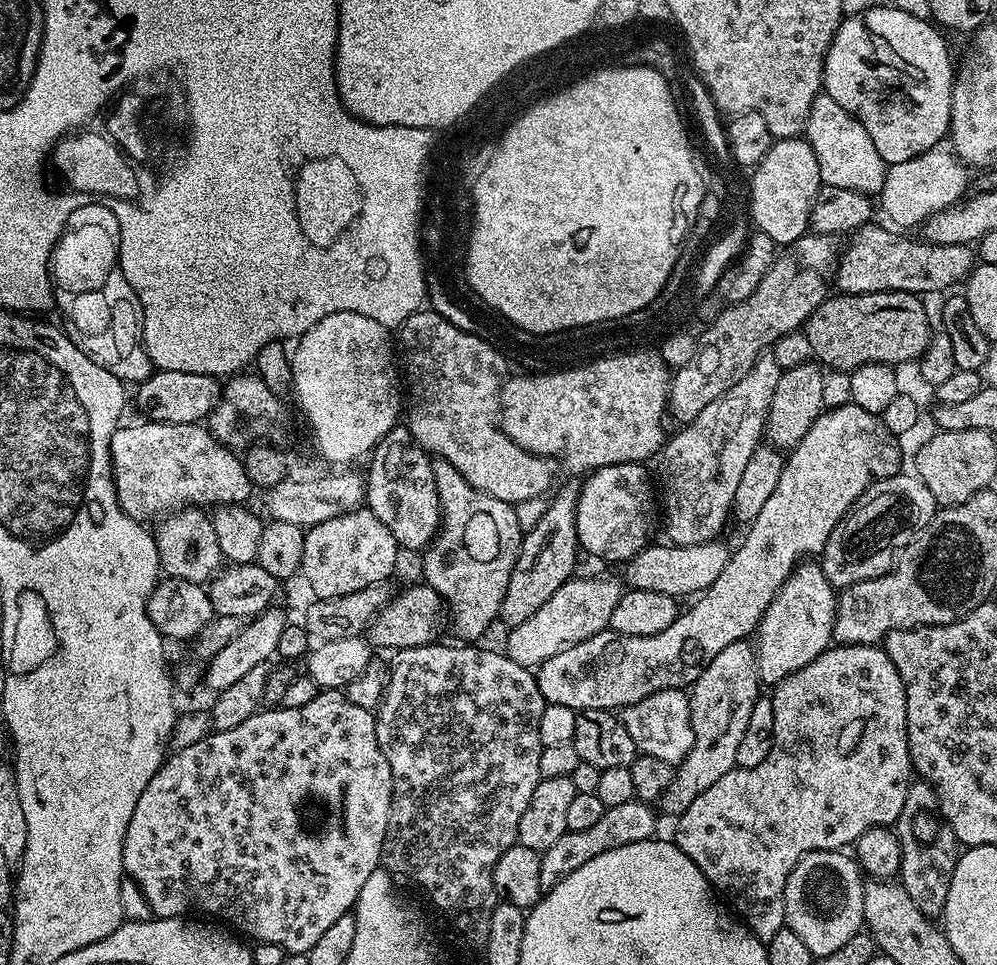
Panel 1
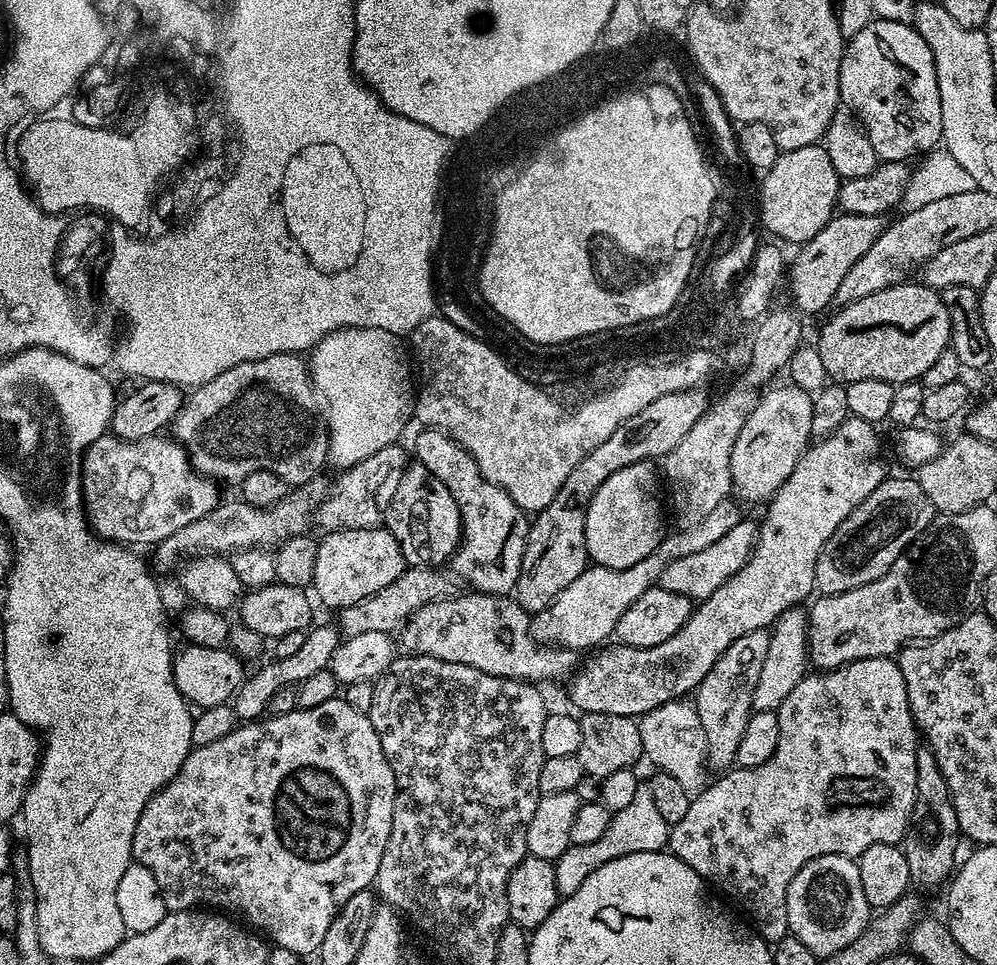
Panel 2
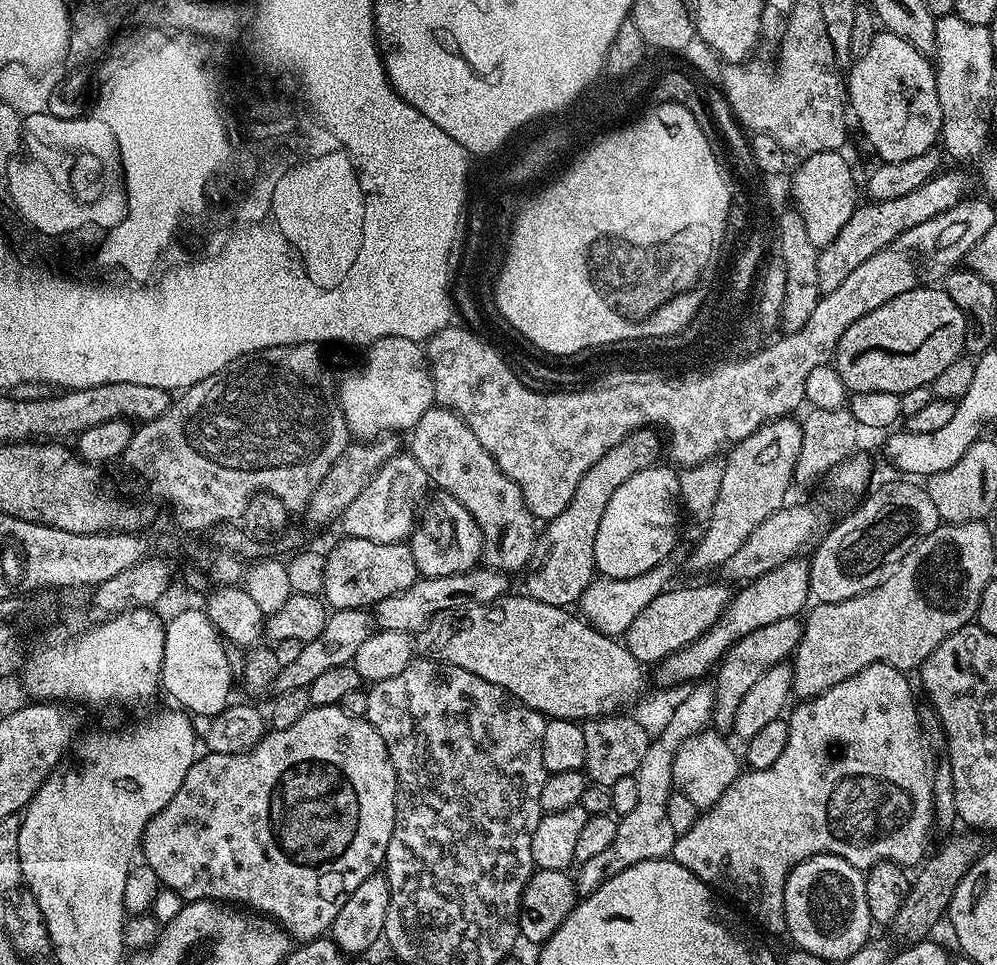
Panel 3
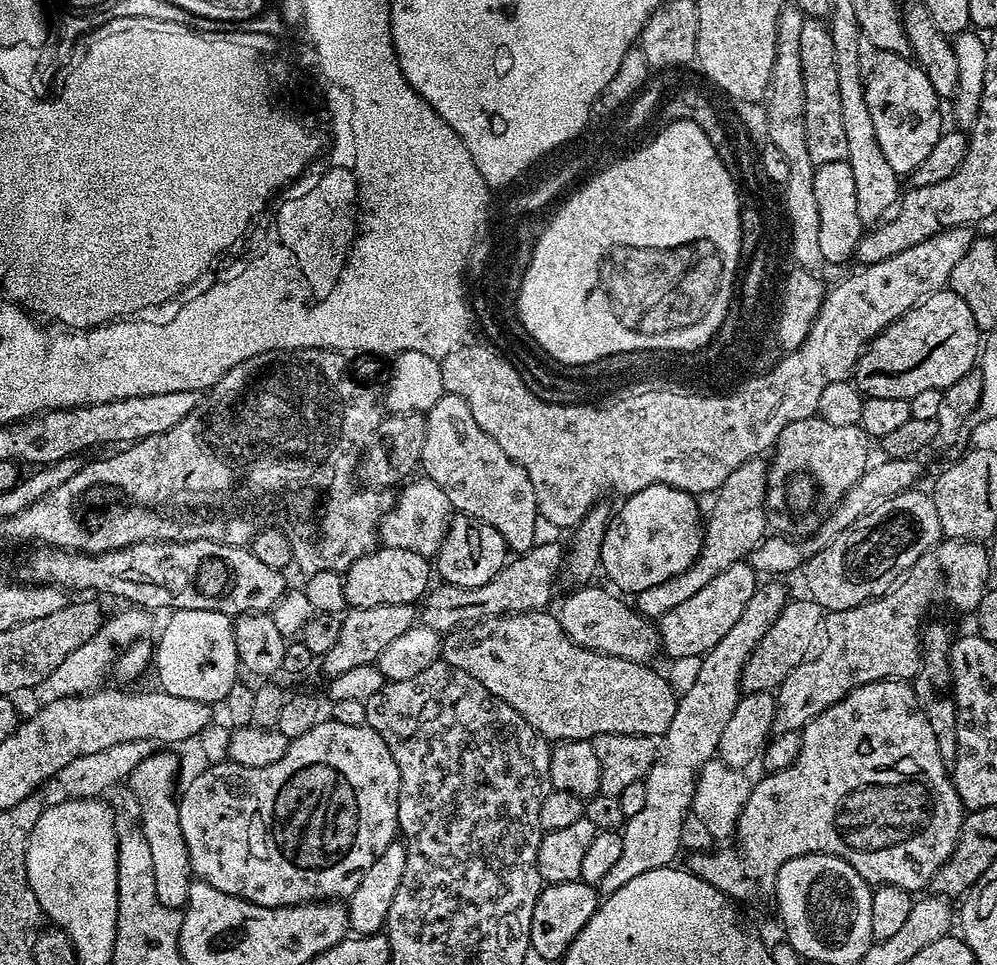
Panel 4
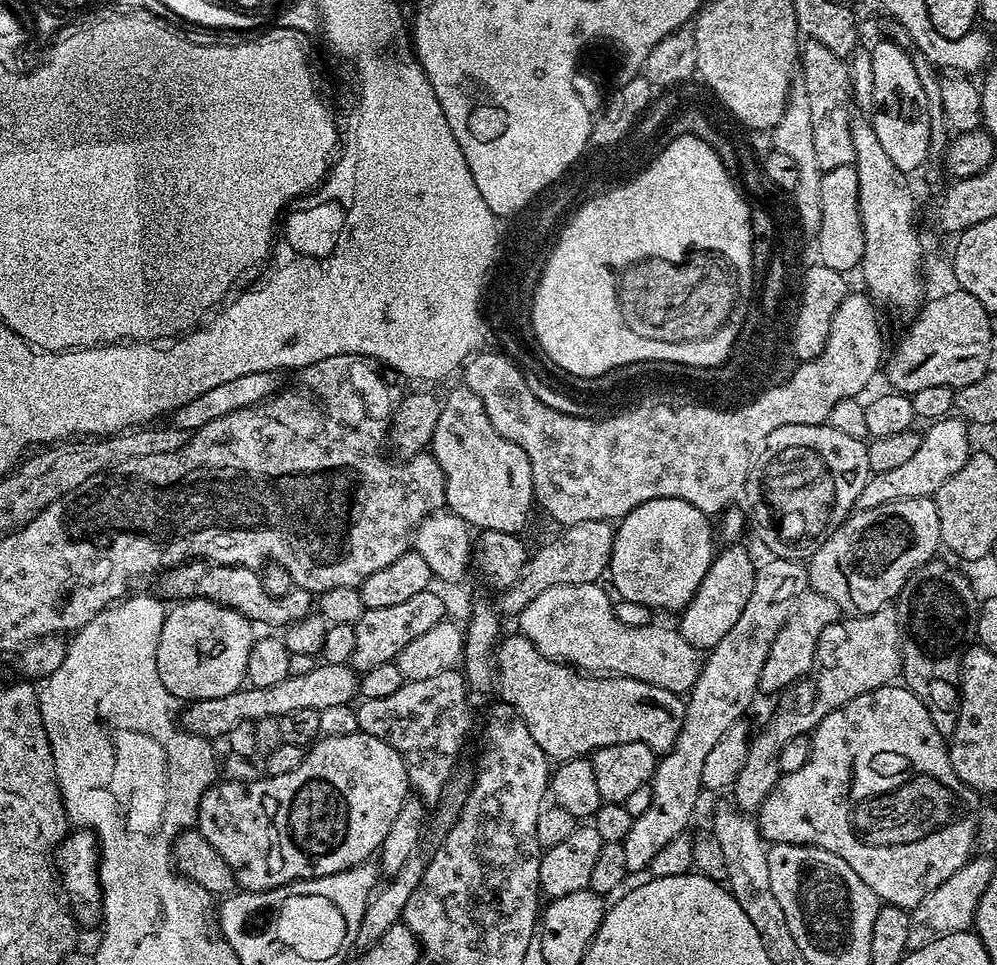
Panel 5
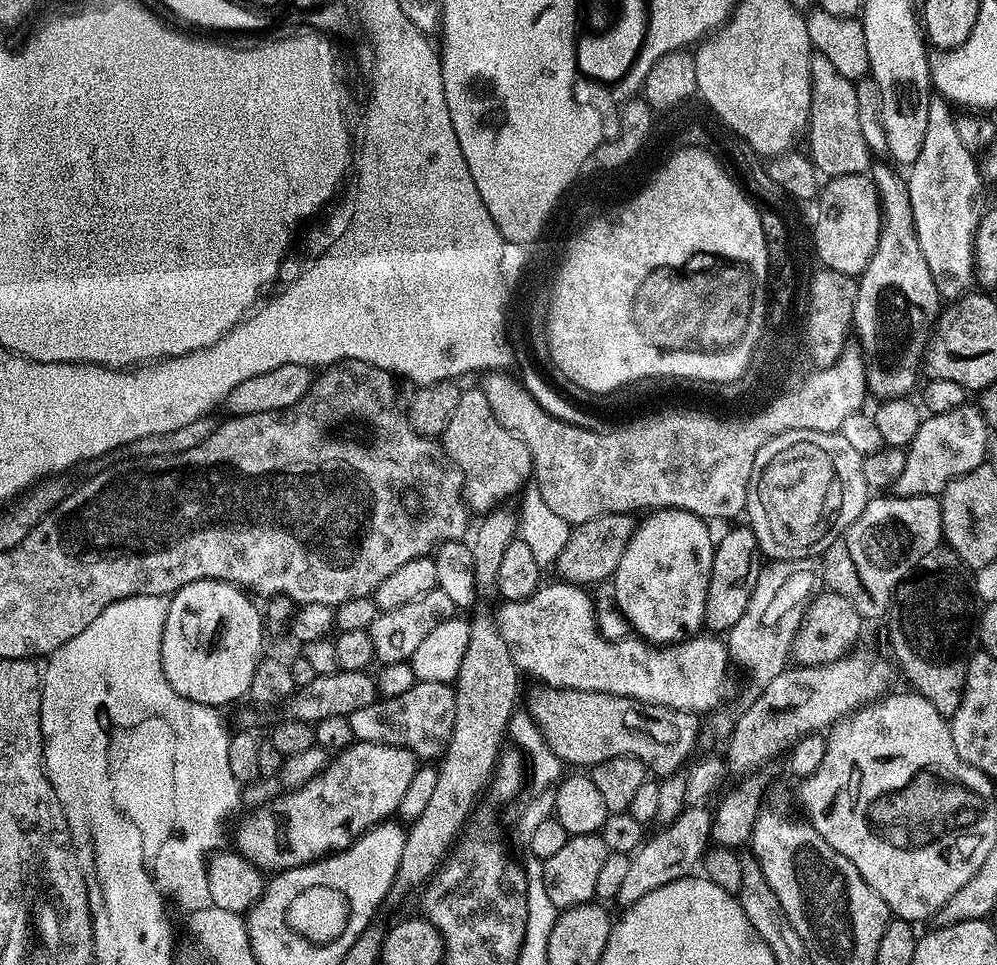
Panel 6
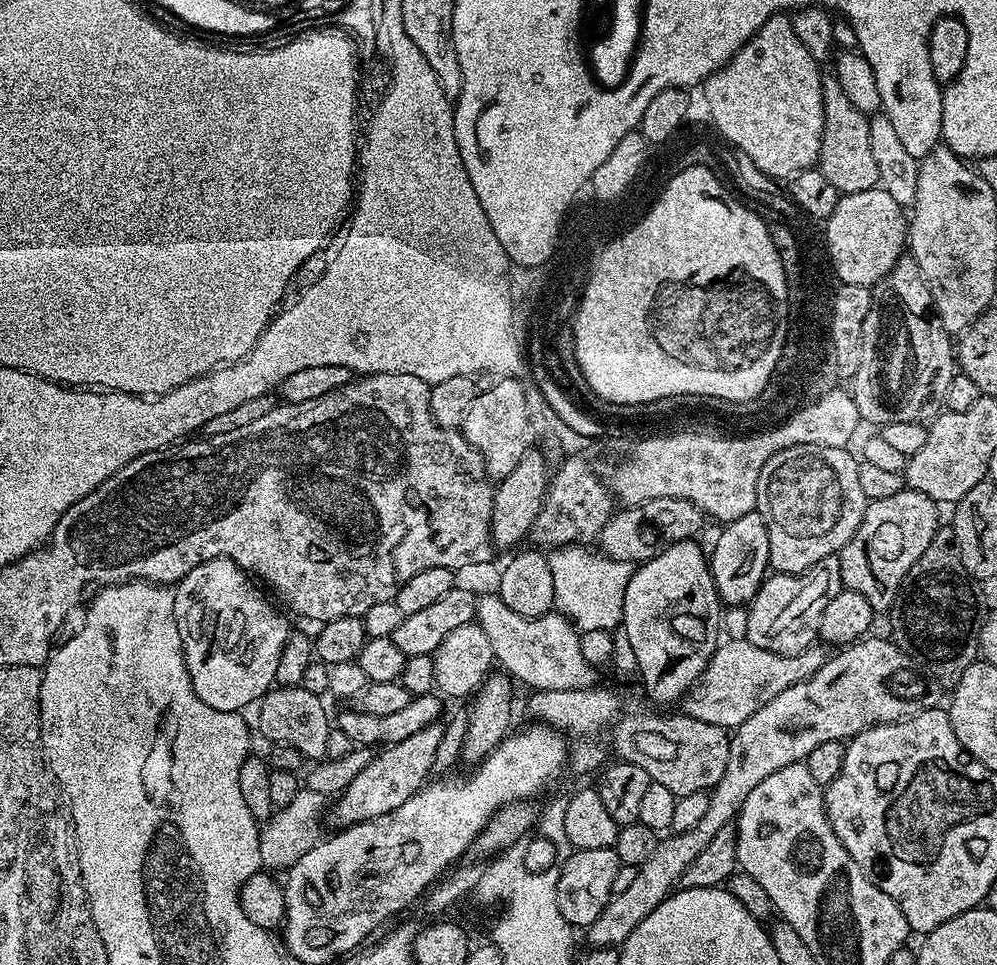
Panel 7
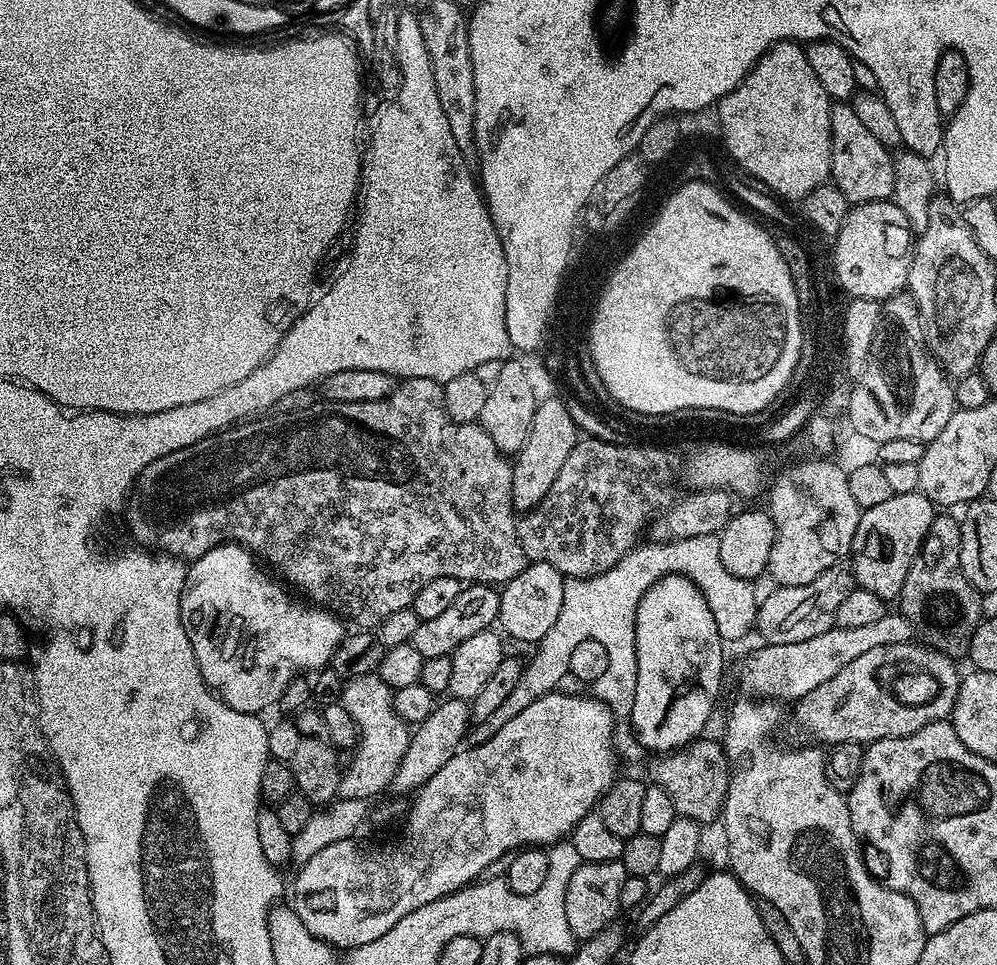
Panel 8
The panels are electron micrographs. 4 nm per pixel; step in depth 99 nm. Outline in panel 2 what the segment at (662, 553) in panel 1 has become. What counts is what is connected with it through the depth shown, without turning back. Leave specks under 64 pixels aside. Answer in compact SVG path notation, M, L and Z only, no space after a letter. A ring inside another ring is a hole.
M741 518L738 526L733 526L730 530L730 534L726 534L722 538L718 538L718 542L706 546L706 550L698 550L698 554L686 554L686 558L678 558L675 562L670 562L670 566L666 566L666 570L662 570L658 581L659 587L670 590L674 594L682 594L687 600L693 602L710 598L710 594L714 594L714 590L718 590L718 586L722 586L722 582L734 578L734 574L738 574L738 570L742 570L742 566L746 566L756 545L757 535L757 521Z

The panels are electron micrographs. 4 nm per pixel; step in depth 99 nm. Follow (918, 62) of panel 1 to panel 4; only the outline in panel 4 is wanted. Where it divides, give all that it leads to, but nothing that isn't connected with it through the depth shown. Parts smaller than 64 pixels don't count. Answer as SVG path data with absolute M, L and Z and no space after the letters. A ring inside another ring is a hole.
M884 54L877 59L872 72L866 76L866 106L870 106L870 118L874 118L874 134L886 162L898 174L910 174L930 154L932 132L932 100L934 93L930 78L920 65L906 57Z

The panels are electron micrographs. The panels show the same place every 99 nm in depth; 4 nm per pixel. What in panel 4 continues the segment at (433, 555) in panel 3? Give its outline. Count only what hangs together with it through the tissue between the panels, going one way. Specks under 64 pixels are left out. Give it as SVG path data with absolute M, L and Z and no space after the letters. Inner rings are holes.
M456 514L449 519L448 528L444 534L444 543L441 544L434 557L434 572L445 584L462 586L463 588L477 588L490 582L498 570L502 570L510 559L508 544L494 530L494 526L474 522L467 514Z

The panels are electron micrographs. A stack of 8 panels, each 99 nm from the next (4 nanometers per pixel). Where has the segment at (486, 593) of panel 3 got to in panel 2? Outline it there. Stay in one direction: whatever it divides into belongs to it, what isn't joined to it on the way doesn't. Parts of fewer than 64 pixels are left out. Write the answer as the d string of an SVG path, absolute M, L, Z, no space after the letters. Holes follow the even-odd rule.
M405 567L404 572L390 586L382 586L378 594L370 594L370 598L362 598L354 606L339 609L340 624L338 628L345 637L367 632L395 633L422 606L435 600L445 599L453 591L452 584L443 576L443 571L434 568ZM452 588L452 589L451 589Z

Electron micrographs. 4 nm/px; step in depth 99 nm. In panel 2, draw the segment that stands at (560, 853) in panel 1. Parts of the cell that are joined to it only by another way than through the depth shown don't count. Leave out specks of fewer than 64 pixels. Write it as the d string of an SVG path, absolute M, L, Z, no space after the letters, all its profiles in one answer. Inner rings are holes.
M641 786L638 794L634 794L634 802L622 810L612 813L610 826L602 834L602 838L594 842L586 842L586 846L571 844L567 850L554 862L554 882L556 883L556 895L563 898L572 896L582 882L598 866L606 862L614 862L614 858L622 858L626 854L646 854L647 852L663 852L668 846L668 834L670 826L662 814L658 814L658 806L654 806L654 794L650 794L647 786Z

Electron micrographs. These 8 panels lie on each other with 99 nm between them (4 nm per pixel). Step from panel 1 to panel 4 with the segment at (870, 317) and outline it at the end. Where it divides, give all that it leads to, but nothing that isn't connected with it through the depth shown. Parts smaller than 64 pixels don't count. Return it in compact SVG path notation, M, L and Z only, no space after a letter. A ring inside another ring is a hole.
M950 290L931 292L926 299L917 302L913 308L907 308L901 316L887 324L879 336L869 343L863 361L864 368L862 364L854 372L855 386L865 397L902 398L907 401L921 390L946 389L962 378L962 374L977 367L981 337L980 327L974 322L974 314L970 314L970 306L966 306L958 294Z

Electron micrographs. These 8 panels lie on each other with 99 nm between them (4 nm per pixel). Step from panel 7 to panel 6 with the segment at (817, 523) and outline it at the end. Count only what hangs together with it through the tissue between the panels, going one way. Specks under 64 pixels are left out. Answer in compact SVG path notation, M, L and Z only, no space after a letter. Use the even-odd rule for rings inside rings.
M790 430L786 434L778 434L774 438L770 438L770 442L766 442L766 446L762 446L762 450L758 450L758 454L754 458L754 466L750 474L750 486L748 487L748 506L746 509L747 527L752 529L752 533L756 536L756 541L760 547L761 553L769 561L773 560L812 560L813 558L823 557L828 551L829 546L835 540L841 539L844 531L848 529L854 521L862 514L862 510L867 506L870 499L870 489L866 486L866 478L862 478L862 466L864 465L864 457L858 454L858 450L854 450L854 446L850 446L850 442L846 442L846 438L839 432L819 432L818 430Z

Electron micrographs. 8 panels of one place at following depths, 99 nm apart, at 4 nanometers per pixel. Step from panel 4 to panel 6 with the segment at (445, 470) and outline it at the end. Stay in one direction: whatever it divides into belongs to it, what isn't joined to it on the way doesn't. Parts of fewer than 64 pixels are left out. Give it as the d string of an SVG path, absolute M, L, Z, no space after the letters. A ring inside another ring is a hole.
M479 387L472 388L469 392L468 389L461 391L458 407L450 418L450 426L446 426L442 443L448 456L464 473L464 499L468 501L468 507L473 513L487 514L507 505L508 499L515 492L523 493L526 485L533 479L532 452L526 442L522 442L513 432L500 425L498 418L494 416L494 410L490 408L490 402L486 400L486 394Z

